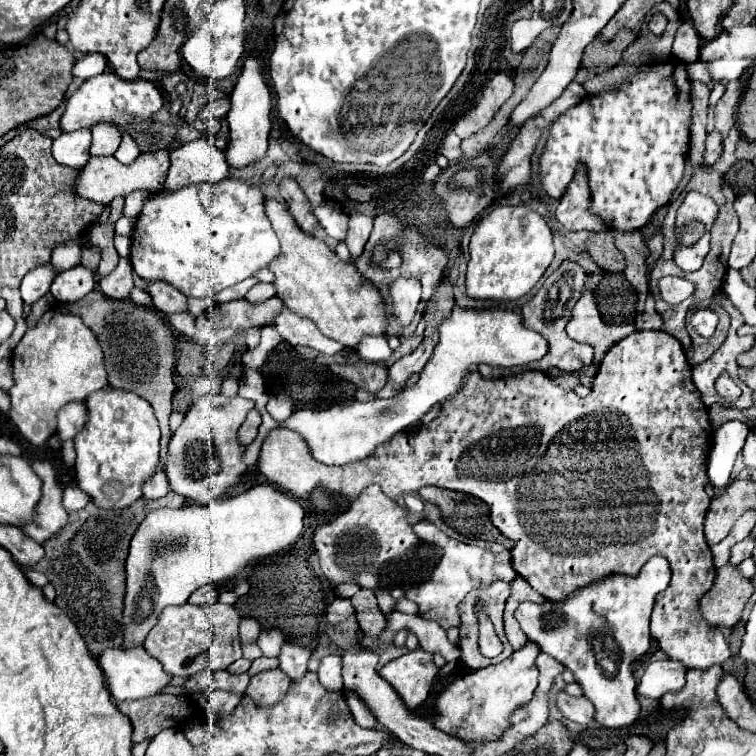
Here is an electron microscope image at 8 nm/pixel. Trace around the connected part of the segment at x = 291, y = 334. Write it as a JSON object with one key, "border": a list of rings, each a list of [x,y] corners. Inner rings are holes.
{"border":[[[283,306],[277,316],[275,316],[275,322],[273,322],[275,330],[281,334],[281,338],[285,342],[289,342],[291,346],[311,346],[323,354],[337,354],[341,352],[345,346],[323,336],[317,326],[313,324],[313,320],[309,318],[301,318],[297,316],[295,312],[289,312],[287,306]]]}

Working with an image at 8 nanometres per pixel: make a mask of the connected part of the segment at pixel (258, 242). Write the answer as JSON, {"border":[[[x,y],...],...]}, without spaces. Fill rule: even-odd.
{"border":[[[225,178],[217,184],[193,184],[177,192],[157,192],[147,202],[131,238],[131,264],[143,280],[165,280],[185,296],[211,298],[257,270],[279,254],[279,240],[263,210],[263,194],[247,182]]]}

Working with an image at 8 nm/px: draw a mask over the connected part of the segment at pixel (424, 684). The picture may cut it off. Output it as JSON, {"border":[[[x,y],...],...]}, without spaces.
{"border":[[[417,648],[387,662],[379,670],[379,676],[387,680],[395,692],[399,692],[409,710],[415,710],[427,700],[437,670],[439,668],[433,664],[433,656],[423,648]]]}

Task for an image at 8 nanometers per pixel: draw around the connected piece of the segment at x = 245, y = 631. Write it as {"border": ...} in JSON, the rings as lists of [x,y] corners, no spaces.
{"border":[[[243,618],[241,620],[241,642],[243,644],[257,642],[259,632],[261,632],[261,628],[259,628],[259,624],[255,620],[251,620],[251,618]]]}

